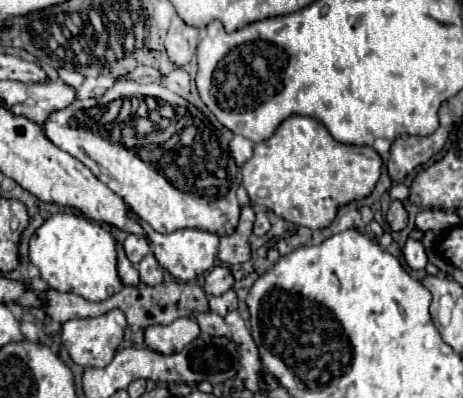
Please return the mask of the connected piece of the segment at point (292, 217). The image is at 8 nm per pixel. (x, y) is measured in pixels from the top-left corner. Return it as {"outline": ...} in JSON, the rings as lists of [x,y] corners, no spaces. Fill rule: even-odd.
{"outline":[[[309,116],[283,120],[269,140],[255,146],[253,158],[241,168],[253,204],[263,204],[277,216],[313,230],[327,228],[341,206],[367,198],[375,190],[381,170],[383,160],[371,146],[341,144],[319,120]],[[261,188],[269,188],[267,198],[259,198]]]}

